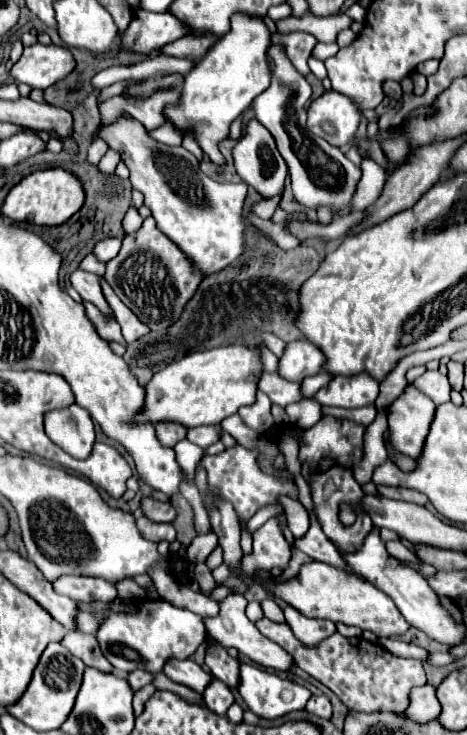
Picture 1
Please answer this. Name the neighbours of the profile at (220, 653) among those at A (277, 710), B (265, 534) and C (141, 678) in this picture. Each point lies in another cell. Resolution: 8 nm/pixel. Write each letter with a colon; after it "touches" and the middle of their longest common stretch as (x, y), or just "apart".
A: touches (238, 673)
B: apart
C: apart

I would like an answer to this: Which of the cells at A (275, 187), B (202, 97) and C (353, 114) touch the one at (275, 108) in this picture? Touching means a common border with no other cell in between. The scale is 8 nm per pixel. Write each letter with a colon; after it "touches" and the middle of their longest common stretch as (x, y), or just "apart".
A: touches (275, 144)
B: touches (271, 75)
C: touches (314, 133)

